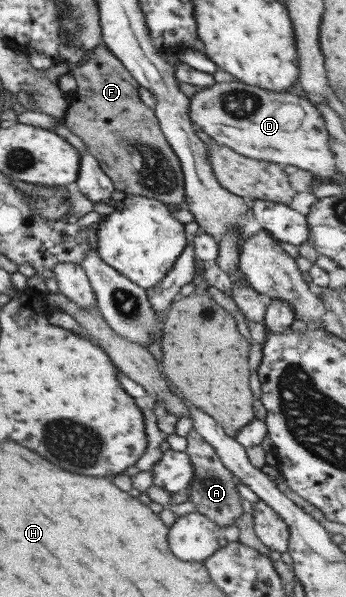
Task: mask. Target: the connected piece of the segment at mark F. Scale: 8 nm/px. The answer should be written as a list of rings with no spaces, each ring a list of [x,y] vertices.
[[[100,44],[93,49],[93,55],[71,72],[74,97],[66,109],[64,124],[82,138],[88,151],[98,160],[98,165],[110,176],[128,189],[132,196],[146,196],[166,204],[181,204],[185,201],[184,176],[178,156],[166,141],[159,127],[154,108],[142,103],[140,85],[133,79],[123,63],[106,47]]]

